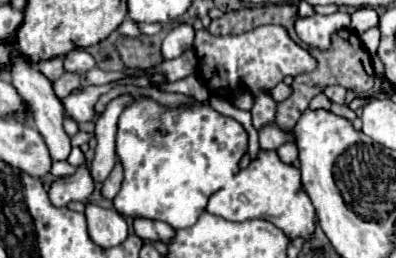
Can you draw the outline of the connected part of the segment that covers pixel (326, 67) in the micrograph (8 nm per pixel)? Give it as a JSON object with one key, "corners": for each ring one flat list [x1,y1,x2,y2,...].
{"corners":[[340,29,332,35,332,47,328,51,318,51,318,49,308,49,310,55,316,59,316,69,310,73,302,73,296,75,292,81,292,95,284,101,280,101,276,105,276,117,274,117,274,125,282,131,290,131,296,121,300,119,300,113,308,107,310,99,314,95,318,95,326,85,342,85,346,89,352,89,354,93,362,95,368,93,374,87,374,67,372,67,372,59,368,57,368,51,360,45,358,35,352,29]]}

